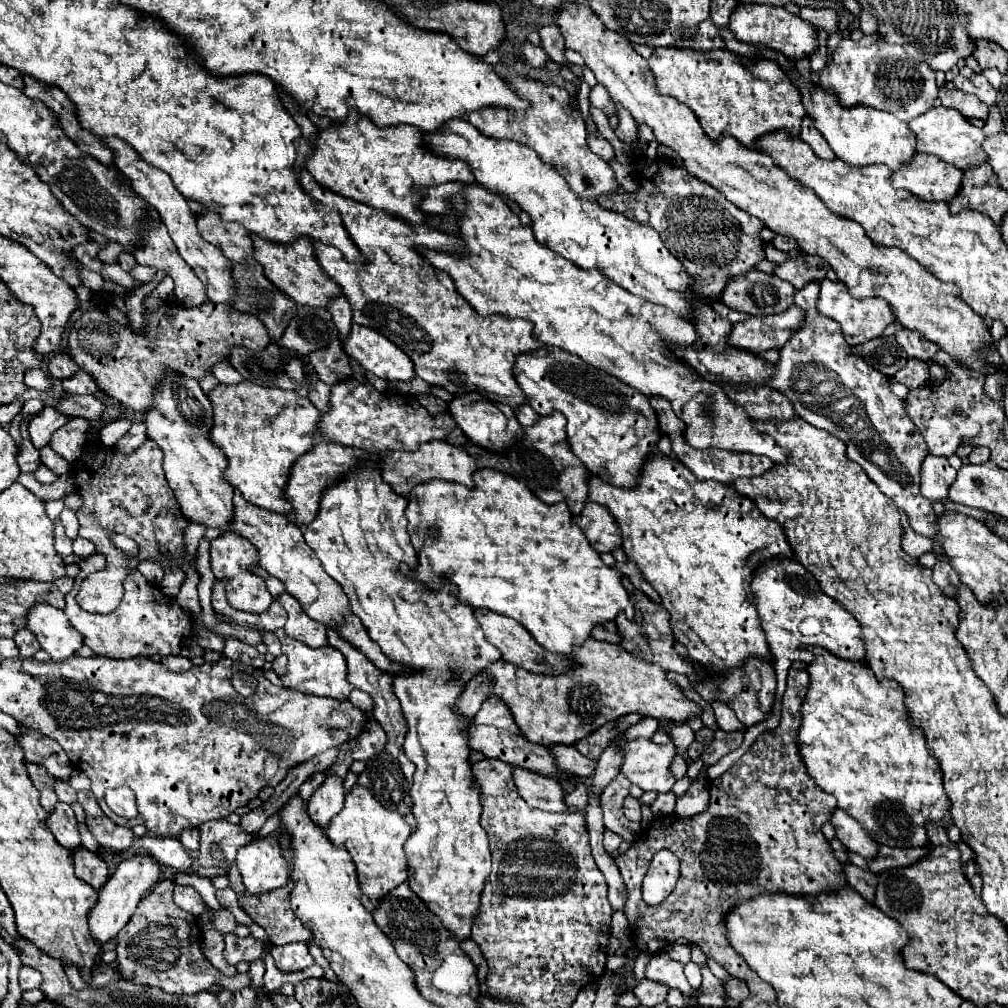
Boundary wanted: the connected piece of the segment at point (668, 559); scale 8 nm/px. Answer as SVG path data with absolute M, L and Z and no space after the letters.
M660 454L648 458L642 470L642 478L634 490L612 488L598 476L592 476L588 488L588 498L596 504L606 506L614 514L624 538L624 552L632 562L636 562L642 576L660 594L662 606L672 616L670 622L674 636L688 648L688 654L694 662L712 666L714 672L742 668L752 656L770 658L770 662L774 662L774 656L766 644L766 636L760 628L750 580L754 570L764 562L774 558L794 558L780 522L766 518L752 500L734 492L734 488L716 484L714 480L700 482L680 460Z

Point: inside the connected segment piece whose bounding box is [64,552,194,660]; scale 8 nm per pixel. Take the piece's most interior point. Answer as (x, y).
(147, 623)

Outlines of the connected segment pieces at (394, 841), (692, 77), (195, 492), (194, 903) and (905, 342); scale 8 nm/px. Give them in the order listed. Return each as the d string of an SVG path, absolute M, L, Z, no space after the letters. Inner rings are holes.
M354 786L354 790L350 794L346 794L346 804L344 804L342 812L332 818L326 834L332 840L332 844L344 846L348 850L348 854L352 856L352 860L356 864L356 872L358 872L358 884L360 884L360 890L362 890L362 902L364 902L368 912L374 912L376 904L380 904L380 900L388 892L392 892L396 886L408 882L410 874L408 874L408 860L406 860L406 852L404 852L404 842L412 836L412 832L414 832L414 828L396 810L386 810L362 786Z
M654 48L654 54L650 56L648 64L656 76L658 92L672 96L678 102L684 102L696 114L706 136L710 136L712 140L720 140L724 134L732 134L748 148L756 148L758 138L776 130L786 130L786 134L792 138L800 136L800 124L808 112L802 104L800 90L774 60L740 58L728 50L696 52L696 50L676 50L676 48Z
M168 372L164 384L156 390L156 406L144 412L144 424L148 428L148 438L164 450L164 472L186 520L230 532L234 516L232 490L222 482L222 472L226 470L228 460L210 438L212 406L198 382Z
M176 886L174 888L174 904L190 914L202 914L206 904L202 902L200 894L192 886Z
M900 330L900 332L894 334L894 338L906 350L908 356L920 358L920 360L926 360L926 362L940 350L938 344L934 344L934 342L926 340L924 336L920 336L916 332L910 332L910 330Z

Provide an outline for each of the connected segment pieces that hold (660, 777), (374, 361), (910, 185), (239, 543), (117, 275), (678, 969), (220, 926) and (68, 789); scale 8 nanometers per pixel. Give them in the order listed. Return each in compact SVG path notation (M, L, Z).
M640 738L624 744L624 762L620 772L624 772L624 776L642 790L654 790L658 794L670 792L676 782L674 774L670 772L672 760L672 744L658 746L652 740Z
M352 324L352 332L344 342L344 352L364 370L374 372L386 382L410 382L416 376L412 360L372 328Z
M914 154L912 160L892 174L892 186L904 188L922 200L948 202L960 190L960 168L952 168L936 156Z
M236 532L222 534L220 538L210 542L210 566L212 566L212 572L218 580L228 580L228 586L226 586L228 604L236 610L242 610L242 612L260 614L272 604L272 596L266 590L264 580L246 570L252 564L258 564L256 548L252 548L252 544L246 538L242 538L240 534L236 534Z
M104 264L104 272L102 272L104 278L112 278L114 282L118 282L120 286L126 286L126 288L140 288L144 284L140 284L140 280L132 278L126 270L122 270L120 264Z
M666 950L658 952L650 958L650 962L646 966L646 978L668 984L670 988L678 988L684 994L692 992L692 988L686 982L686 976L684 976L684 966L680 962L672 960Z
M222 908L222 910L218 910L218 912L214 912L214 910L210 910L210 912L212 912L212 916L214 916L212 924L214 924L216 930L220 930L222 934L230 934L230 932L234 932L234 928L236 928L236 920L234 920L234 916L232 916L230 910Z
M58 782L56 794L58 794L58 800L60 800L60 802L66 802L66 804L74 804L74 802L76 802L76 790L74 790L70 784Z

